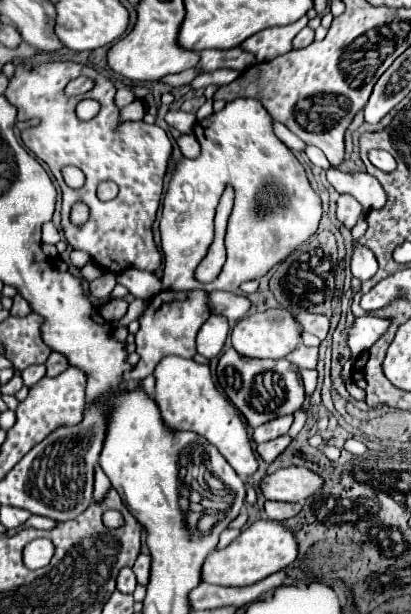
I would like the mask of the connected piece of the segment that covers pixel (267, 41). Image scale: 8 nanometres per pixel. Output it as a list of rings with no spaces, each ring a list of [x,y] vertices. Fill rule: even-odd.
[[[302,17],[296,23],[290,23],[284,27],[264,29],[264,31],[256,33],[254,37],[248,37],[240,47],[244,51],[254,53],[260,63],[272,61],[274,57],[280,57],[280,55],[292,51],[292,39],[298,35],[298,31],[302,27],[306,27],[306,23],[308,23],[308,17]]]

